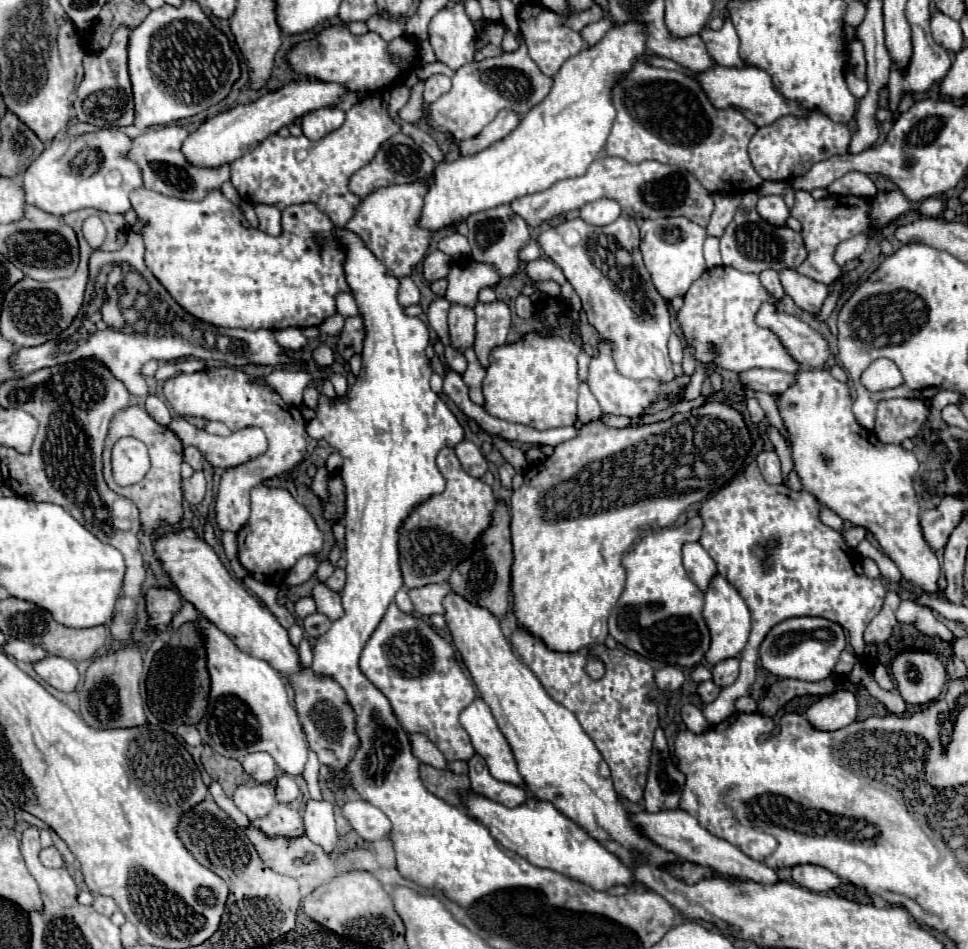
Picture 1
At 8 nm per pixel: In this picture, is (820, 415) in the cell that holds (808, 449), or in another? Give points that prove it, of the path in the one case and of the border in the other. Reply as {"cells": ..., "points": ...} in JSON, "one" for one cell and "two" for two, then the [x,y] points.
{"cells":"one","points":[[815,432]]}

